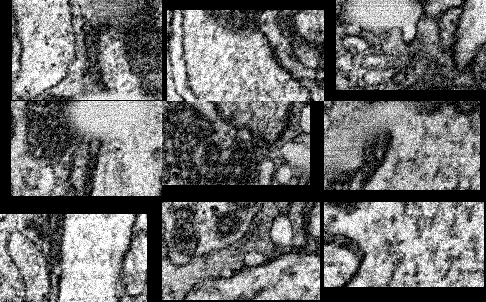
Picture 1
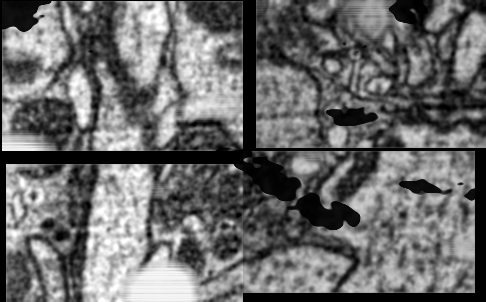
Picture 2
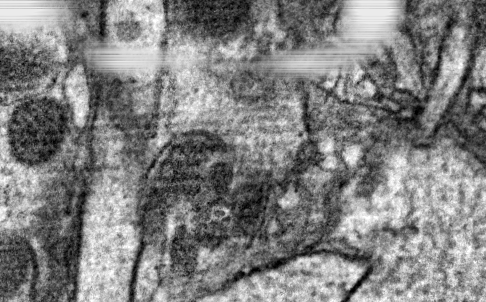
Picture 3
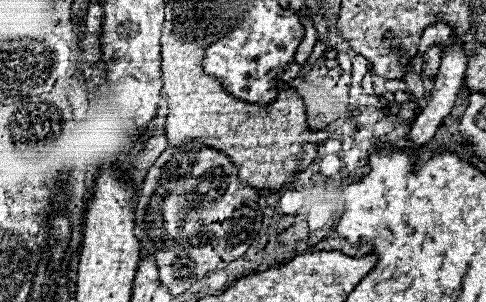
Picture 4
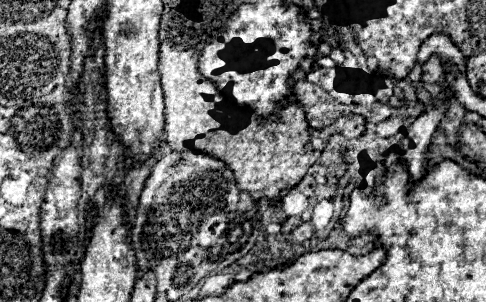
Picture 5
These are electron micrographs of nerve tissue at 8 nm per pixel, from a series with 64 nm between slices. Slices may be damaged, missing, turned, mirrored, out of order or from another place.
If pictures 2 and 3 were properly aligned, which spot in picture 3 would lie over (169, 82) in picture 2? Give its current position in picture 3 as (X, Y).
(167, 81)

